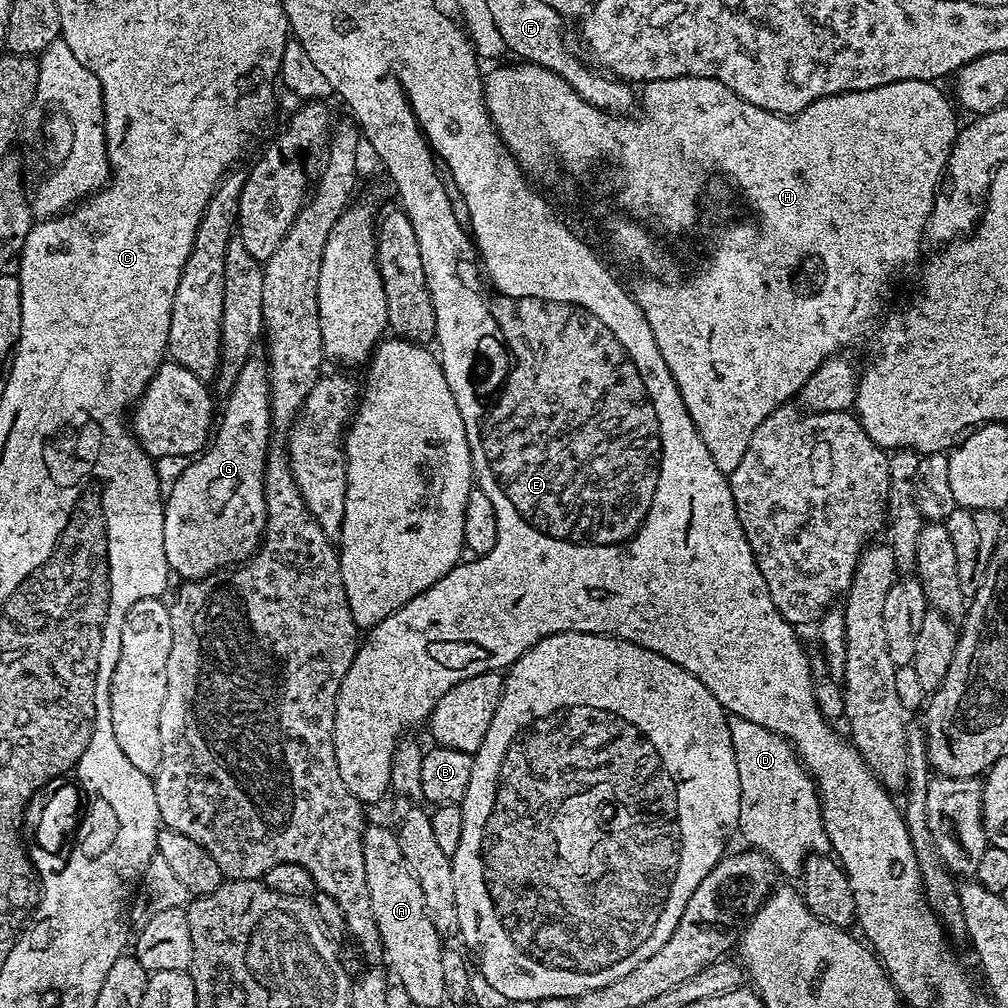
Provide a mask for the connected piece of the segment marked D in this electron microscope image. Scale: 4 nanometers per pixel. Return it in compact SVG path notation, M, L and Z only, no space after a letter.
M728 716L730 742L734 746L734 758L738 762L738 782L740 783L740 822L738 832L744 835L745 845L771 858L781 873L796 878L804 875L804 859L813 854L829 851L828 835L824 829L824 819L815 803L808 804L808 769L800 763L796 749L789 741L768 728L758 726L741 716Z

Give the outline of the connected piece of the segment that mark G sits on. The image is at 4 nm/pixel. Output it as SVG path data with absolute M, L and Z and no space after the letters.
M253 354L242 366L241 372L237 376L231 391L227 393L228 401L224 404L224 417L219 417L218 427L214 432L214 439L205 447L204 451L199 453L191 461L191 464L183 471L182 476L174 482L173 489L166 495L164 501L164 545L166 546L166 562L169 569L173 573L176 572L185 581L200 580L204 576L208 576L211 572L219 572L223 569L233 567L249 560L256 549L260 546L260 541L264 539L264 527L266 526L266 498L264 493L264 467L268 461L268 446L273 439L272 431L272 415L270 414L270 406L268 405L268 361L263 355Z

